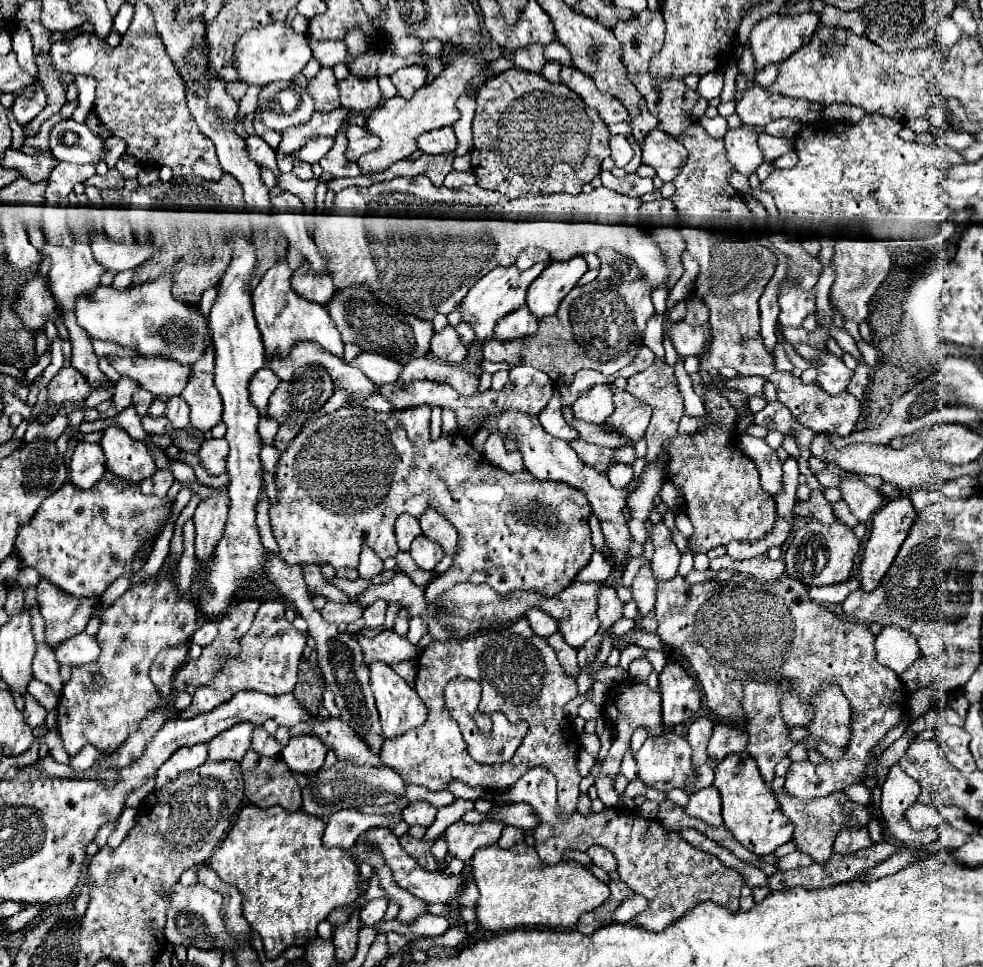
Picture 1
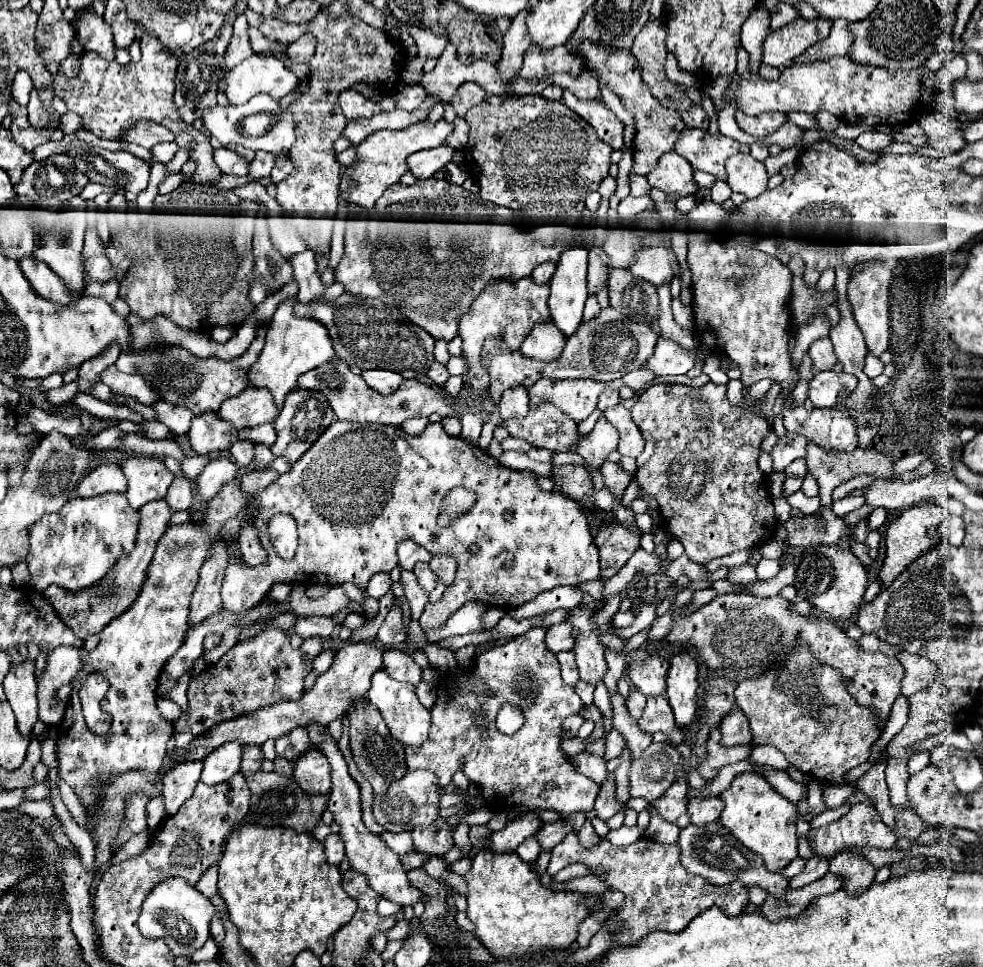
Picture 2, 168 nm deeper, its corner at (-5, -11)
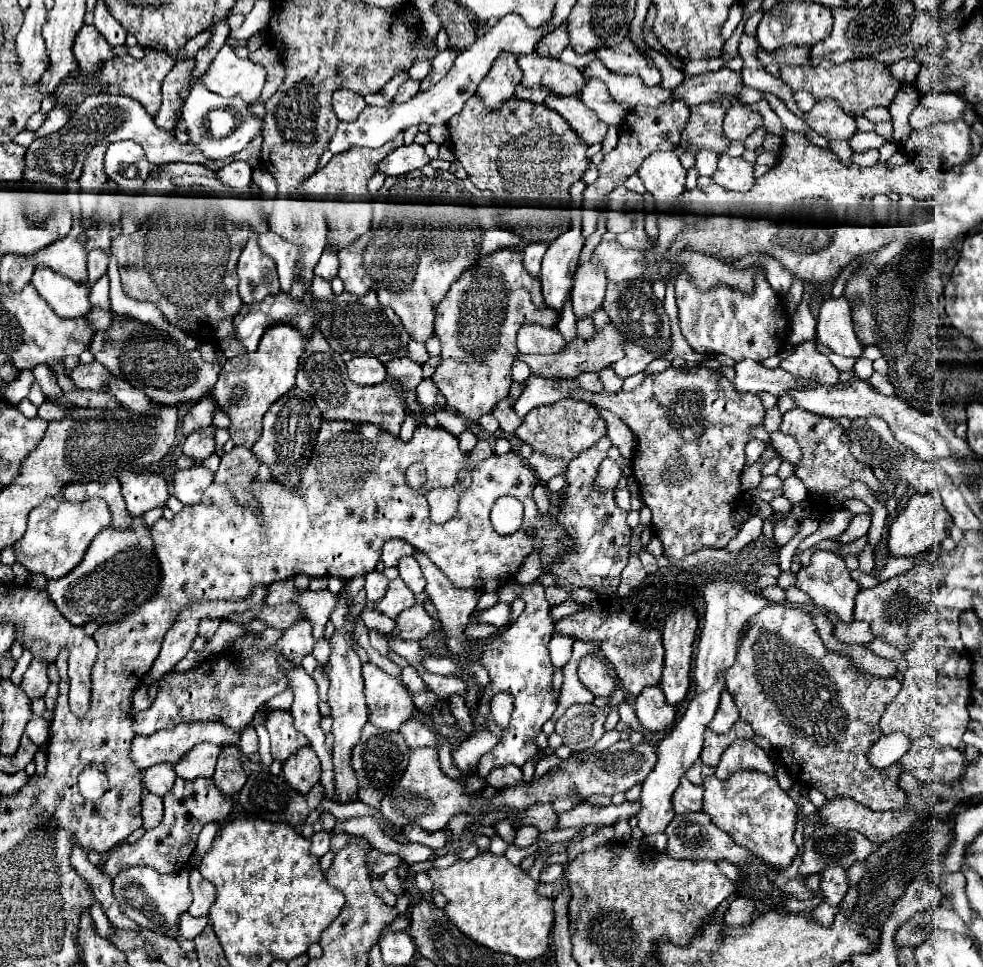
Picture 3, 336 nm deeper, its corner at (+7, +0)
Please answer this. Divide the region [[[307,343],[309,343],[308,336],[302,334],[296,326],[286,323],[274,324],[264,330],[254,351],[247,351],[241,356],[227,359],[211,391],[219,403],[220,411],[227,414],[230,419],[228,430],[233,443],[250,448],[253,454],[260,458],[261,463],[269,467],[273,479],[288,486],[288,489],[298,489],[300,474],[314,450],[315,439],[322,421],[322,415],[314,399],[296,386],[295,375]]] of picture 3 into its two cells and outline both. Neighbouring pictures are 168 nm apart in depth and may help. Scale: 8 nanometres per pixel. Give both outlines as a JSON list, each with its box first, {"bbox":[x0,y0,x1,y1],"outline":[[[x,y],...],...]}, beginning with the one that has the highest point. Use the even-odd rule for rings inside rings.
[{"bbox":[211,323,308,448],"outline":[[[278,323],[264,330],[254,351],[228,358],[211,391],[220,411],[230,419],[229,435],[237,446],[253,448],[262,433],[262,421],[269,406],[296,385],[295,375],[301,355],[307,348],[308,336],[291,324]]]},{"bbox":[250,385,322,489],"outline":[[[294,385],[269,406],[262,421],[261,437],[250,450],[260,458],[261,463],[269,467],[275,481],[288,486],[288,489],[298,489],[300,474],[314,450],[321,421],[322,415],[314,399]]]}]

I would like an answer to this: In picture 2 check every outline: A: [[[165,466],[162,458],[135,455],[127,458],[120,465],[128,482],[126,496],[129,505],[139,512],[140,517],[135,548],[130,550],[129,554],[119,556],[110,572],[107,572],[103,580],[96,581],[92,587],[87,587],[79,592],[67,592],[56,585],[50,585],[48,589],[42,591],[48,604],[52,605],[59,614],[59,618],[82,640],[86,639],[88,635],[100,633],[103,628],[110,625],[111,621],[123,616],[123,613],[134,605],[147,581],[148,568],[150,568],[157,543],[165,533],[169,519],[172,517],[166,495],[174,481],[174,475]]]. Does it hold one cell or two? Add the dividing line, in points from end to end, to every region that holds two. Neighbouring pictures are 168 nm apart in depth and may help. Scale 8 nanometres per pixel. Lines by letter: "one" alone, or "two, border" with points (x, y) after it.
A: two, border (165, 499), (150, 500), (139, 511)

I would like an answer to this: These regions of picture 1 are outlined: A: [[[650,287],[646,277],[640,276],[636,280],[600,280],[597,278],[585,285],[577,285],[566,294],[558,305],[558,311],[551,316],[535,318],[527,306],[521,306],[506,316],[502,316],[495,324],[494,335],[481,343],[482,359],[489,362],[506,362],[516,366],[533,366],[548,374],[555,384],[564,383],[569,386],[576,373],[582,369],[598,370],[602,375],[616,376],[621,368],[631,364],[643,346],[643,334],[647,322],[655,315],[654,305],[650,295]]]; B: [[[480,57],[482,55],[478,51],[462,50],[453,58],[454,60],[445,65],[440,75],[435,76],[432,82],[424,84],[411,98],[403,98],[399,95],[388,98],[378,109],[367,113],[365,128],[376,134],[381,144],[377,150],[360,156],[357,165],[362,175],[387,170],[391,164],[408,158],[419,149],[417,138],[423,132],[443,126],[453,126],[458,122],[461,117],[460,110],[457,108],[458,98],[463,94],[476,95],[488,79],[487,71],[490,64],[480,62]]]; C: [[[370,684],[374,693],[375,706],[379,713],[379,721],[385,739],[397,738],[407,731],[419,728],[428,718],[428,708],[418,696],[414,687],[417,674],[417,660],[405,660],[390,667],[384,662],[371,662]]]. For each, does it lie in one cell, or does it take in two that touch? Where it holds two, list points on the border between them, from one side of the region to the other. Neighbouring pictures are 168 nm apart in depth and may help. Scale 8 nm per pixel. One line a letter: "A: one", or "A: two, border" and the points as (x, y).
A: two, border (539, 319), (537, 321), (537, 329), (532, 334), (513, 339), (497, 339), (492, 337)
B: one
C: two, border (393, 667), (402, 677), (412, 687)

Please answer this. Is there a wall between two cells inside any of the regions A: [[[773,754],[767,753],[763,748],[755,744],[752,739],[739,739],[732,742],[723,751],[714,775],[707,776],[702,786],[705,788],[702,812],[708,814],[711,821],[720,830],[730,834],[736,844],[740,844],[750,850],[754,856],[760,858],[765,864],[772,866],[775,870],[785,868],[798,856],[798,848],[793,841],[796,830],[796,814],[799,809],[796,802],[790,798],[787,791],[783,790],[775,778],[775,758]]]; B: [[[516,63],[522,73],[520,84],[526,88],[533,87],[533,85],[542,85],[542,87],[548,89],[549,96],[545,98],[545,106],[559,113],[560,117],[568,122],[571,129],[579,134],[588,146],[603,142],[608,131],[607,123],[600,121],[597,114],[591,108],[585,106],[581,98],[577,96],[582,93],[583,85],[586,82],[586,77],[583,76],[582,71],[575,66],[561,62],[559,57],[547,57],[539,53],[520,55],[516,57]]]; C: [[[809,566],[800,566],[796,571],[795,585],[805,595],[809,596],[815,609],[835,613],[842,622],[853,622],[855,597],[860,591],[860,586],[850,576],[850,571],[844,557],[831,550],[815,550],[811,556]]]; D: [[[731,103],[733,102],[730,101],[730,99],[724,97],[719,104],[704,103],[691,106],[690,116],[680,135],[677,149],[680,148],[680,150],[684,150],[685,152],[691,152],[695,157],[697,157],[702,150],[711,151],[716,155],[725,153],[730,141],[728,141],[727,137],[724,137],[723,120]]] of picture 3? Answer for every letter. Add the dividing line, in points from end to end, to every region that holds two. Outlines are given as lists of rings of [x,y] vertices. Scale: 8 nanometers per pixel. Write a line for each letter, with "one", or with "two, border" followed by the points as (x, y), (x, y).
A: two, border (714, 775), (724, 778), (733, 771), (743, 768), (762, 771), (774, 777)
B: two, border (549, 92), (554, 92), (560, 96), (576, 96)
C: one
D: one

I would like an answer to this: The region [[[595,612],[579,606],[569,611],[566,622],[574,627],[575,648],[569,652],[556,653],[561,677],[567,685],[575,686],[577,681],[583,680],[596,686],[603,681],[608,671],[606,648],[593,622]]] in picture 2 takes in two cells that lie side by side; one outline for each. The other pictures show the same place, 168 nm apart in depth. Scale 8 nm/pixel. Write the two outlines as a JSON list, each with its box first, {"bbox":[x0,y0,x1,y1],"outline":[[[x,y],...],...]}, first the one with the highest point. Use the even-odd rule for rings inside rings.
[{"bbox":[566,606,608,686],"outline":[[[576,606],[569,611],[569,618],[566,620],[574,627],[576,644],[572,651],[575,653],[580,680],[594,686],[603,681],[608,671],[606,648],[601,643],[599,630],[593,622],[595,612]]]},{"bbox":[556,651,580,686],"outline":[[[573,651],[559,652],[556,653],[556,656],[560,665],[560,673],[564,683],[567,683],[567,685],[570,686],[575,686],[577,681],[580,681],[575,653],[573,653]]]}]

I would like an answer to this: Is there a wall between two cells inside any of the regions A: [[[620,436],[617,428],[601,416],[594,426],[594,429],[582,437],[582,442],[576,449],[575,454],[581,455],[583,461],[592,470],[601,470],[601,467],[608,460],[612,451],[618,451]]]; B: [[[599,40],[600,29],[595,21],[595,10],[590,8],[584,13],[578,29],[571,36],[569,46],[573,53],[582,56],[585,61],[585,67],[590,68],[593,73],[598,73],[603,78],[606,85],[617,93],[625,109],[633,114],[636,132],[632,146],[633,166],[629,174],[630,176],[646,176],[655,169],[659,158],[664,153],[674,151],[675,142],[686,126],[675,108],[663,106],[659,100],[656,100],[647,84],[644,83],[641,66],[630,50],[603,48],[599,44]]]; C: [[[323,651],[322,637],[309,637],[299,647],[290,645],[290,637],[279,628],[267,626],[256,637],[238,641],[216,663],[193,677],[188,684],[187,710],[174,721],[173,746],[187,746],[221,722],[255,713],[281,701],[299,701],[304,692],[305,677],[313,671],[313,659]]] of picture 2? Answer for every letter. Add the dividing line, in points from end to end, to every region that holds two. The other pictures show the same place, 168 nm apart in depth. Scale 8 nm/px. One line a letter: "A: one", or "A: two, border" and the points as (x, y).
A: one
B: two, border (598, 44), (590, 40), (583, 40), (579, 44), (580, 54)
C: one

